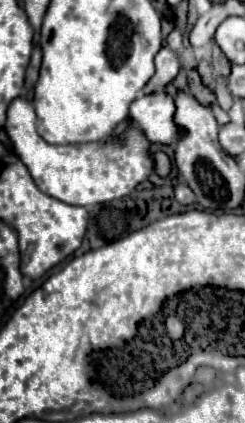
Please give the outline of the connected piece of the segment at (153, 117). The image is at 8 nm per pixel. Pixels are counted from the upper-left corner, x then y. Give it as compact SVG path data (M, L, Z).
M154 91L132 101L130 117L146 131L150 143L174 143L178 127L174 127L174 99L168 93Z

